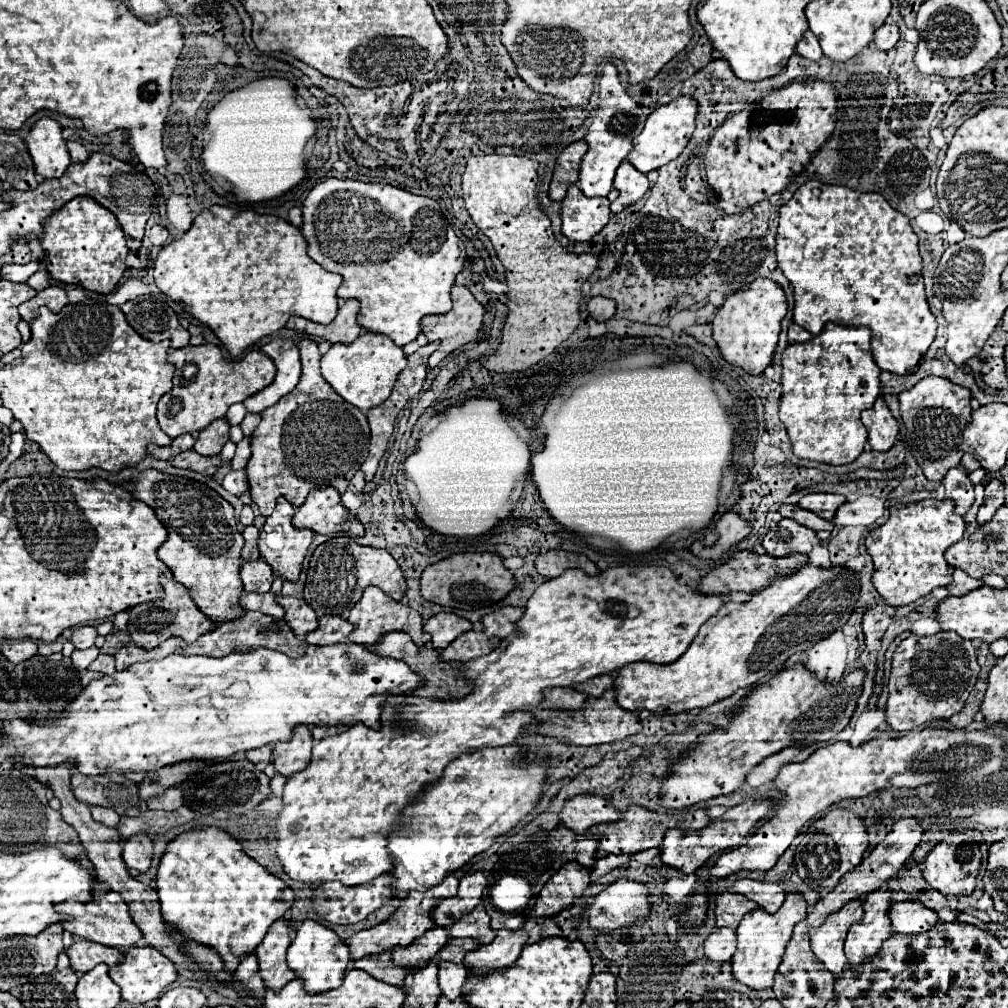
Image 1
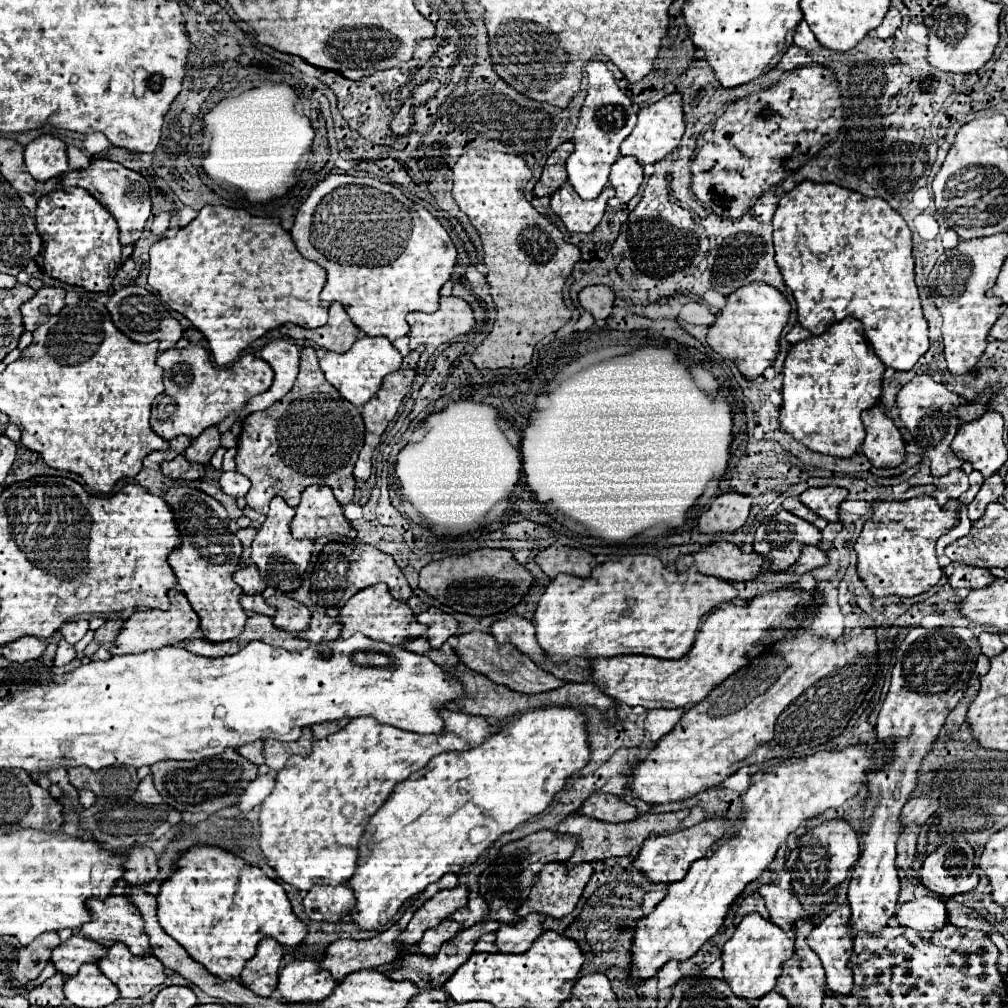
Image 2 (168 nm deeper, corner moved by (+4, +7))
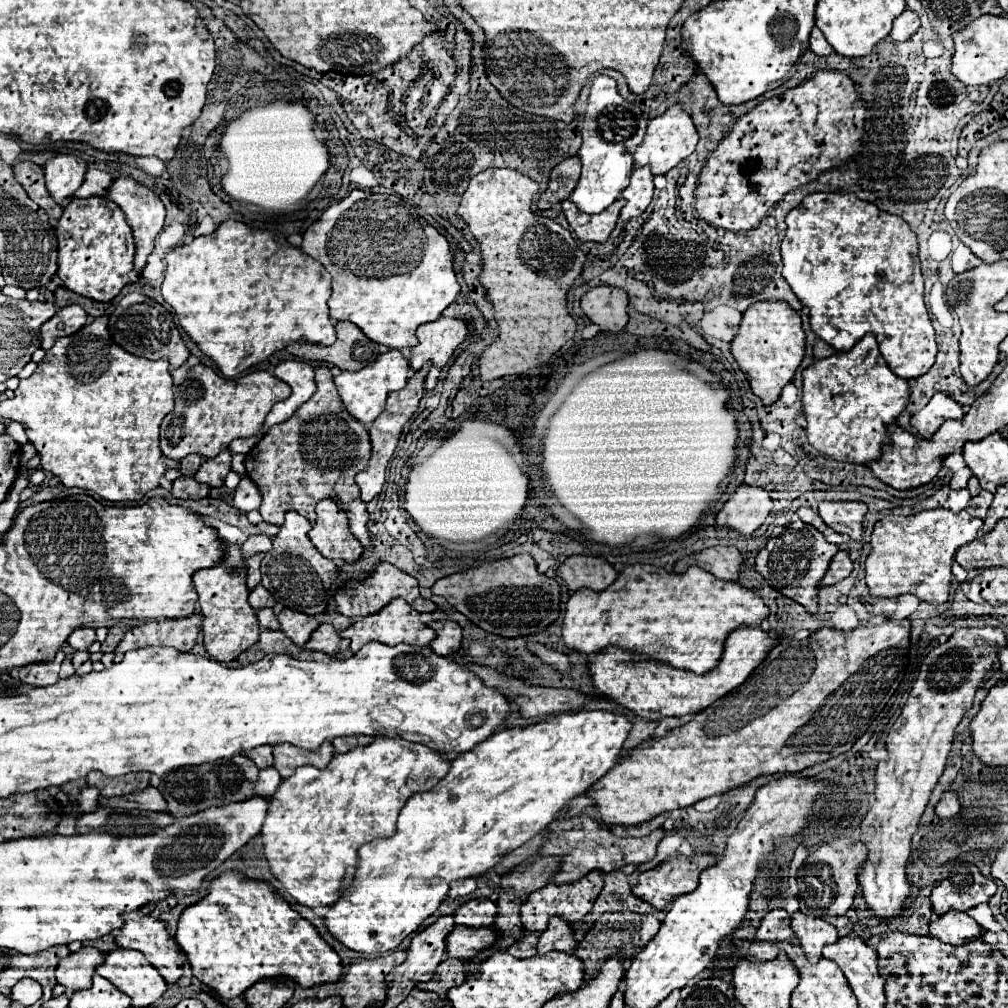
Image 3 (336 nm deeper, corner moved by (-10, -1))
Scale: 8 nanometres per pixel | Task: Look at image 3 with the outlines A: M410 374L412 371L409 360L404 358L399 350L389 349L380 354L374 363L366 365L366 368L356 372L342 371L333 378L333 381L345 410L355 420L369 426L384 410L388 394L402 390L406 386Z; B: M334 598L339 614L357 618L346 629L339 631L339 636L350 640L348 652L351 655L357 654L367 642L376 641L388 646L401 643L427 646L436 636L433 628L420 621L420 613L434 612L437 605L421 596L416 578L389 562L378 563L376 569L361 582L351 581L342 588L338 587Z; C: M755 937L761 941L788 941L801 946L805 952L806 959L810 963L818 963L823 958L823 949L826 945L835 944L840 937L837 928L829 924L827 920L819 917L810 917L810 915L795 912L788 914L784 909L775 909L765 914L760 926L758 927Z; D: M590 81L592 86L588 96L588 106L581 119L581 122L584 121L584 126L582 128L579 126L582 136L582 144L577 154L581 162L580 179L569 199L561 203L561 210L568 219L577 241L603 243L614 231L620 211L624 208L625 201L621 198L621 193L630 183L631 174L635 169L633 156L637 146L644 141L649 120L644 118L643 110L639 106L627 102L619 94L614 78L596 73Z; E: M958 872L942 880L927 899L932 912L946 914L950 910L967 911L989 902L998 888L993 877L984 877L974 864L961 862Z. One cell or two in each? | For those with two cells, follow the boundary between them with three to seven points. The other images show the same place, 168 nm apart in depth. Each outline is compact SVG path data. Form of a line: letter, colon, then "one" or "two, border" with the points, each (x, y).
A: one
B: two, border (419, 613), (401, 597), (396, 597), (377, 611), (357, 618)
C: two, border (791, 915), (789, 926), (796, 936), (797, 942)
D: two, border (620, 198), (615, 199), (605, 209), (593, 214), (581, 211), (568, 199)
E: one

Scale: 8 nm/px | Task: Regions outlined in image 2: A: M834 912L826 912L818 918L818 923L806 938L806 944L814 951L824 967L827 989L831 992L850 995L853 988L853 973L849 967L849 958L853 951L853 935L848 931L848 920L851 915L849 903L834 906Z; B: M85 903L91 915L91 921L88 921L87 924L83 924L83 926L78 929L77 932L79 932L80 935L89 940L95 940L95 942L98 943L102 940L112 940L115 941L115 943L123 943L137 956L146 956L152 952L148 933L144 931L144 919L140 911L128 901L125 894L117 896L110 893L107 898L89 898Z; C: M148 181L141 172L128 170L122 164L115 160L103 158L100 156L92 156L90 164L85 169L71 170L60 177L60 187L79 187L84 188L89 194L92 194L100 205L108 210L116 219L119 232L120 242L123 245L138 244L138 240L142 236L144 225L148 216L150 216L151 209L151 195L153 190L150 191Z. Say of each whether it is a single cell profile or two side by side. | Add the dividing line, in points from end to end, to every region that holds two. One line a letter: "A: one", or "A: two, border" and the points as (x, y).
A: one
B: one
C: one

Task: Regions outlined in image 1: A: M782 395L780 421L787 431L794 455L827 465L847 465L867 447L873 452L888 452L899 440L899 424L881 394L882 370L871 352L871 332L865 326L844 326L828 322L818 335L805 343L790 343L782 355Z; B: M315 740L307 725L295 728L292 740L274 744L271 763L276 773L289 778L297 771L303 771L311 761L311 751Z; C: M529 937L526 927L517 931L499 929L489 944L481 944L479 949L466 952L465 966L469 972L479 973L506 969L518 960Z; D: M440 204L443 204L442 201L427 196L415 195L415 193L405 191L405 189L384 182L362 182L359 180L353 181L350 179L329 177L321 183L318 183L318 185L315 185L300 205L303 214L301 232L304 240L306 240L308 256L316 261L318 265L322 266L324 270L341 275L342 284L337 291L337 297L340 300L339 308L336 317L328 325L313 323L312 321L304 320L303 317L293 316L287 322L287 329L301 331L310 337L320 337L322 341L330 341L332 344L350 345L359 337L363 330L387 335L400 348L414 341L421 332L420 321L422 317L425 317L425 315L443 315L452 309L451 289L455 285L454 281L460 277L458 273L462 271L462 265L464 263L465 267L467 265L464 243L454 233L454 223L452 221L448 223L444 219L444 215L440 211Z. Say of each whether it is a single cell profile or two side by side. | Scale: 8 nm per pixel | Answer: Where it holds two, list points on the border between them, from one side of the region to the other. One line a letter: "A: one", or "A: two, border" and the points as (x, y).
A: two, border (881, 395), (860, 415), (861, 422), (867, 430), (868, 446)
B: one
C: one
D: two, border (340, 301), (342, 299), (356, 299), (358, 301), (359, 309), (355, 318), (363, 329)

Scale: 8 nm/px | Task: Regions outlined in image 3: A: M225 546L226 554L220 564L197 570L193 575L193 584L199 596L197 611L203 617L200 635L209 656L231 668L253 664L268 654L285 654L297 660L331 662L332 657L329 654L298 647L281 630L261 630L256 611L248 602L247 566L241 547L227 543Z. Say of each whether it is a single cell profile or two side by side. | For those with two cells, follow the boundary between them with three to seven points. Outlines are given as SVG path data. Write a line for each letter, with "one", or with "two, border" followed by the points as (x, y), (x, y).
A: two, border (262, 630), (257, 641), (228, 664)

